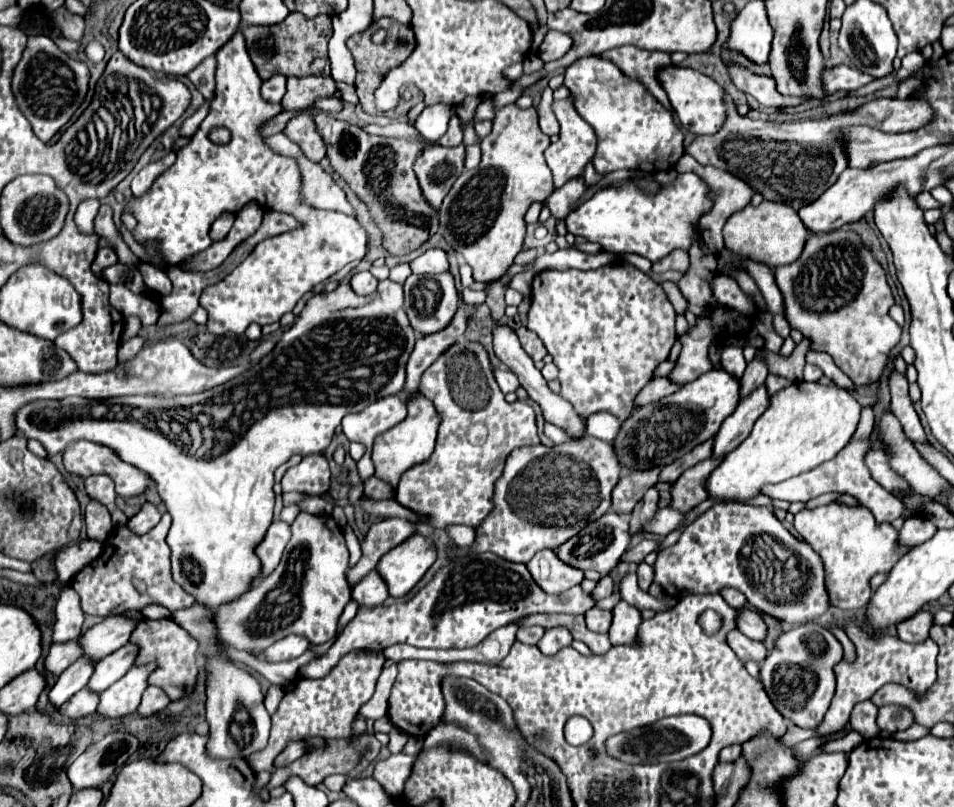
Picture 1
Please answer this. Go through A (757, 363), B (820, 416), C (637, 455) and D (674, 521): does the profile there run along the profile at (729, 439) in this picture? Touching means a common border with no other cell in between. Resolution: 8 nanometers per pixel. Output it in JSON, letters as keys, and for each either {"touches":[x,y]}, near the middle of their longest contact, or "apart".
{"A":{"touches":[753,390]},"B":{"touches":[751,430]},"C":{"touches":[727,417]},"D":"apart"}

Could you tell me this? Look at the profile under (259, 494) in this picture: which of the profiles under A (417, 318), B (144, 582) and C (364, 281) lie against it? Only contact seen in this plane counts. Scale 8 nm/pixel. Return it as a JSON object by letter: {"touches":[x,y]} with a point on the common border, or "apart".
{"A":{"touches":[405,311]},"B":{"touches":[170,560]},"C":{"touches":[372,292]}}

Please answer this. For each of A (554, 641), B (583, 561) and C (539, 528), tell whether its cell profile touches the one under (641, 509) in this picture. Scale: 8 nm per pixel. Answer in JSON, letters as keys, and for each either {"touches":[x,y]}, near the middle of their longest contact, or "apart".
{"A":"apart","B":{"touches":[629,529]},"C":"apart"}

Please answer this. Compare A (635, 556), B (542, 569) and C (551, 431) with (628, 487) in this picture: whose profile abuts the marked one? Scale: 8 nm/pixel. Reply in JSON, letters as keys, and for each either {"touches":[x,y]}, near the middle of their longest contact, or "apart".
{"A":"apart","B":"apart","C":"apart"}

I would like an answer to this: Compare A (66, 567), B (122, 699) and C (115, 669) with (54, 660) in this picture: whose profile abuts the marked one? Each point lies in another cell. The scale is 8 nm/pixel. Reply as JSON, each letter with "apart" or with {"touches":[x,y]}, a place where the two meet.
{"A":"apart","B":"apart","C":"apart"}

